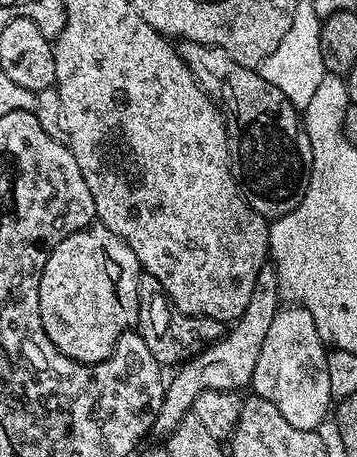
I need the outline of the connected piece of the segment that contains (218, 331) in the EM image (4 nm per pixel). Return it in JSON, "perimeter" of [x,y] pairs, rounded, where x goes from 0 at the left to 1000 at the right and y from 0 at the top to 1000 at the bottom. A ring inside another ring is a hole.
{"perimeter":[[[412,597],[395,600],[387,641],[392,643],[387,729],[409,746],[420,772],[431,772],[437,788],[462,805],[482,801],[490,805],[538,779],[557,777],[563,768],[608,751],[630,731],[630,709],[616,700],[591,698],[574,689],[524,689],[501,681],[459,639],[443,606]]]}

